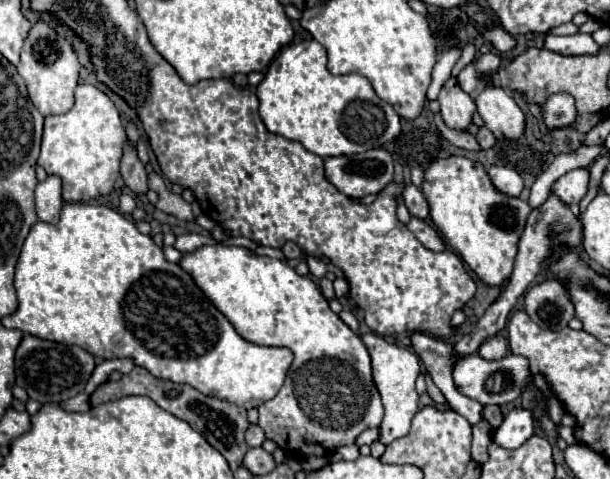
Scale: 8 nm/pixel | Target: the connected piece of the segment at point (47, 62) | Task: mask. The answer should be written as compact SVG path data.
M38 19L38 23L28 31L20 53L20 63L16 69L26 81L30 101L42 115L58 115L72 109L74 89L78 85L78 73L80 73L78 53L74 51L70 41L60 37L56 29L50 27L44 19Z

